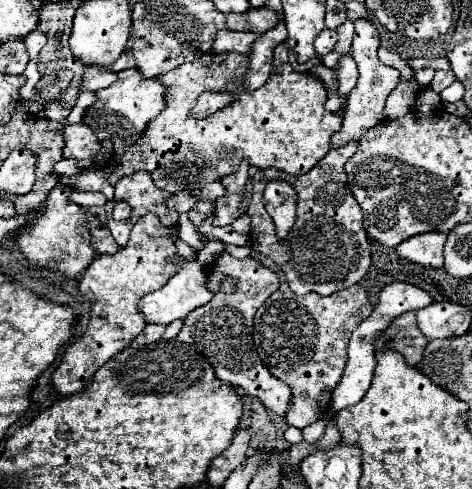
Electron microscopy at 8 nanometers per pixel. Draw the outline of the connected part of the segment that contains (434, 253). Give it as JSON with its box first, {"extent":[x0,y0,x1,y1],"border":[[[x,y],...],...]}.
{"extent":[396,232,446,268],"border":[[[430,232],[430,234],[420,234],[414,238],[408,238],[396,248],[396,254],[404,260],[410,260],[420,266],[430,266],[430,268],[442,268],[444,258],[442,258],[442,248],[446,242],[446,234],[442,232]]]}

